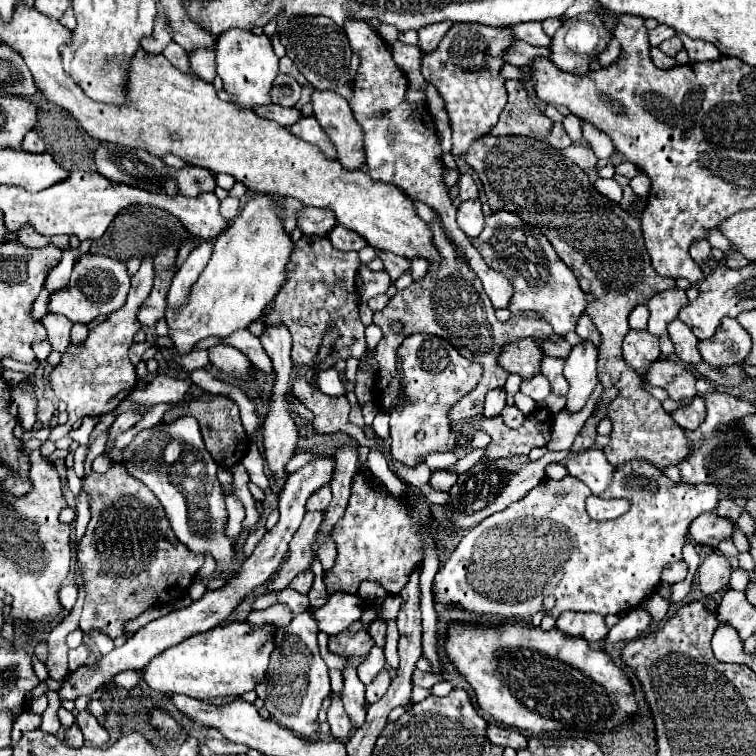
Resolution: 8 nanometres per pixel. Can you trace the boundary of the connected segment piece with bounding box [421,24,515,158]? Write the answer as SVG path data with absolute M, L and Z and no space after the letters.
M455 24L445 38L441 40L439 48L435 52L429 52L423 56L423 64L421 64L421 72L425 76L425 80L433 82L435 88L439 90L439 94L445 100L445 108L449 112L449 120L451 120L451 130L453 130L453 158L459 158L461 154L465 154L471 146L473 140L489 134L493 130L493 126L499 120L499 114L503 112L505 104L507 104L507 90L505 90L505 78L501 76L501 68L505 66L503 54L505 50L515 42L513 30L511 28L493 28L493 26L483 26L483 24Z

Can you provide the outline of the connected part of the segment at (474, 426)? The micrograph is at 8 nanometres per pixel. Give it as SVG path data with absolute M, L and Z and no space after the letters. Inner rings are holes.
M533 412L523 428L507 428L501 416L487 418L483 415L475 416L465 422L458 438L458 445L470 447L470 440L477 430L485 430L493 442L491 442L491 458L503 458L503 456L515 456L515 454L529 454L537 446L545 446L551 440L551 424L537 422L535 416L541 412Z

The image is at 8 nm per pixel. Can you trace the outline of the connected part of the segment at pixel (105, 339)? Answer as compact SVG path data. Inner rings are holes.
M147 254L143 256L137 274L131 276L131 290L127 296L127 304L119 312L111 314L105 322L95 326L83 344L71 344L63 354L61 364L51 370L51 388L55 396L67 404L68 414L68 421L64 426L56 426L52 429L49 436L51 441L56 442L66 436L72 430L75 420L79 418L109 414L137 386L139 378L135 374L135 366L131 364L127 352L133 344L133 336L141 330L141 324L137 320L137 310L147 300L151 288L153 288L153 256Z

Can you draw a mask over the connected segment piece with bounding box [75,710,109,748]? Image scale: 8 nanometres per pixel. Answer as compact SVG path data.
M87 710L79 712L79 716L75 718L75 722L83 728L83 736L89 744L93 746L107 746L109 744L109 732L97 722L97 718L93 714L89 714Z

